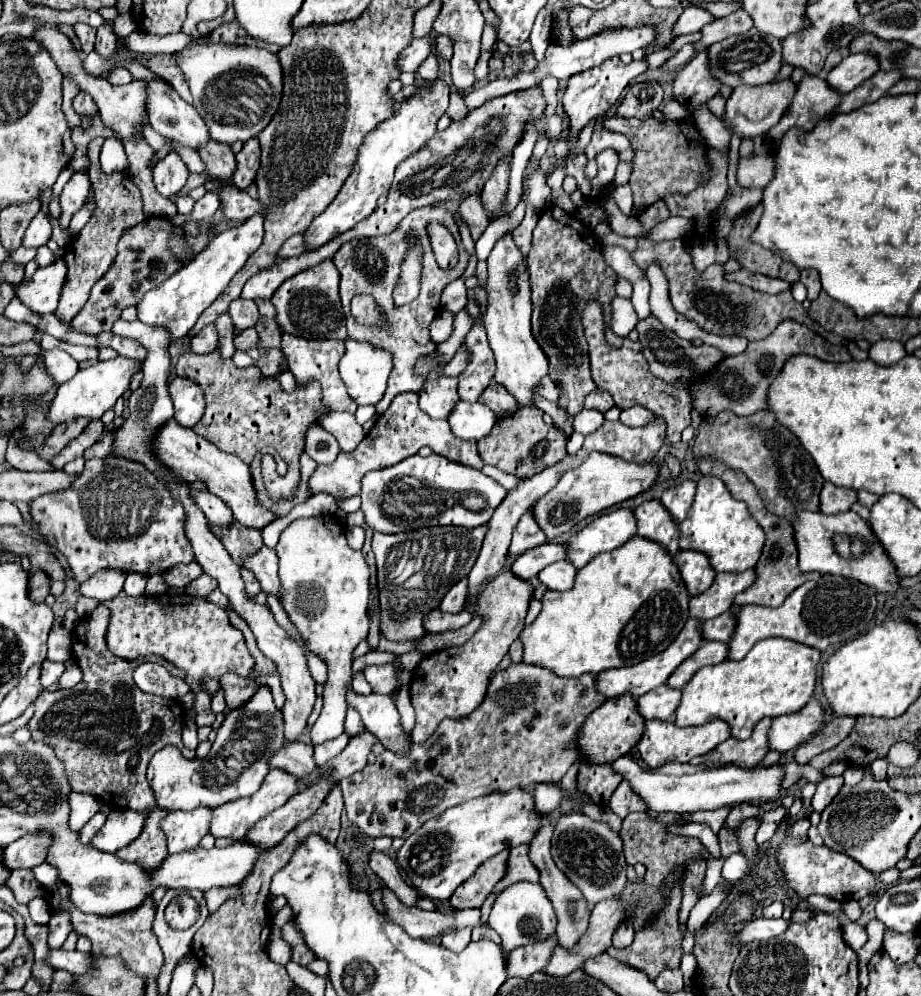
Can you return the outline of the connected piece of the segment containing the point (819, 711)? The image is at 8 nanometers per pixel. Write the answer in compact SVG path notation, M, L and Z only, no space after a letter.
M812 698L802 710L774 718L768 736L770 748L784 754L808 742L822 726L824 726L824 708L816 698Z

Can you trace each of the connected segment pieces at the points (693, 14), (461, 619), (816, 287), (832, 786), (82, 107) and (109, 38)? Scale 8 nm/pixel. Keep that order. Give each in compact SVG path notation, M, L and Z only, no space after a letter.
M684 6L682 8L682 14L680 14L680 18L676 20L676 24L674 24L674 36L682 36L682 34L694 34L694 32L700 32L706 24L710 24L710 22L714 22L716 18L708 12L708 10L704 10L704 8L700 8L700 6Z
M434 610L424 620L424 628L426 632L446 632L446 630L458 630L470 622L472 616L466 610L462 610L462 614L444 614L440 610Z
M802 270L800 274L802 274L800 282L802 282L802 284L806 286L806 290L808 290L808 300L816 300L818 294L820 294L820 290L822 290L818 272L816 272L816 270Z
M830 776L818 782L818 790L812 798L812 808L816 812L822 812L836 796L836 792L840 792L840 788L844 786L844 778L842 776Z
M78 92L76 98L74 98L74 110L78 114L90 114L90 116L94 116L96 114L96 104L92 102L92 98L88 94Z
M108 20L108 24L102 24L98 28L98 36L96 36L96 52L100 52L102 56L110 58L114 48L116 48L116 34L114 34L114 28L112 28L112 22Z

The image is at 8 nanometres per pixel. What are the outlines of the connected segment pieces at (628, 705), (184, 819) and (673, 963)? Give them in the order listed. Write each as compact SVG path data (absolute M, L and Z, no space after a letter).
M616 696L616 700L606 700L606 704L594 710L584 722L578 734L580 748L584 750L584 756L596 764L614 762L618 756L628 754L636 746L636 740L640 740L640 736L644 734L644 722L646 720L640 716L636 708L636 698Z
M196 808L192 812L170 812L164 820L162 820L162 830L168 836L168 852L186 852L188 848L196 848L198 842L202 840L202 836L208 834L210 822L212 822L212 808Z
M682 882L674 888L674 892L664 900L662 904L662 912L660 916L646 928L642 928L634 942L628 946L628 948L622 948L622 950L616 950L616 948L608 948L606 954L644 972L650 980L656 980L656 976L664 970L664 968L678 968L680 964L680 956L682 956L682 934L678 930L678 908L680 908L680 902L682 902Z

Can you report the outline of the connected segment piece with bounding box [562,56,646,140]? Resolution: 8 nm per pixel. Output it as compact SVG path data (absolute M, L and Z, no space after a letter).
M620 56L608 58L604 60L604 64L588 70L588 72L580 72L580 76L570 76L568 78L568 88L564 92L562 104L564 110L570 118L570 130L572 130L572 140L576 140L578 132L584 128L584 124L590 118L600 118L606 114L606 110L620 98L620 92L630 84L630 80L634 80L638 74L642 74L644 62L632 62L632 64L624 64L620 60Z

